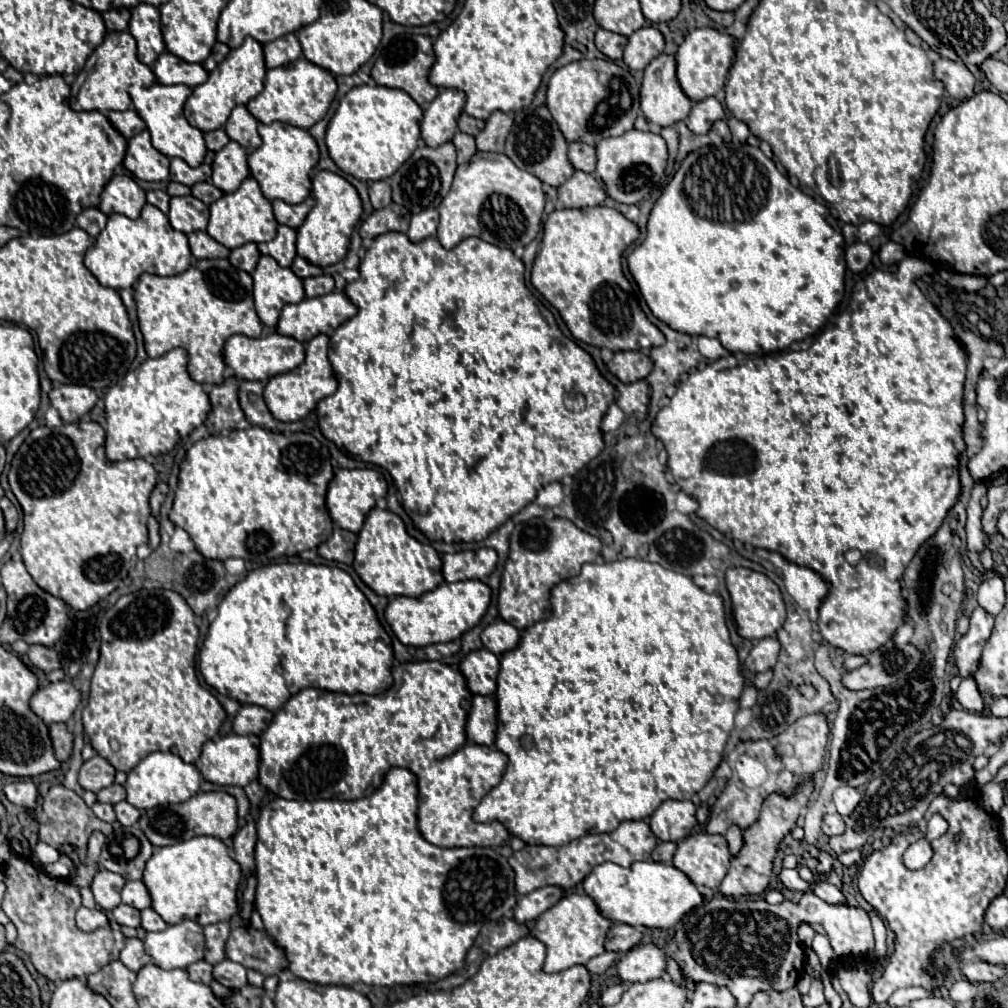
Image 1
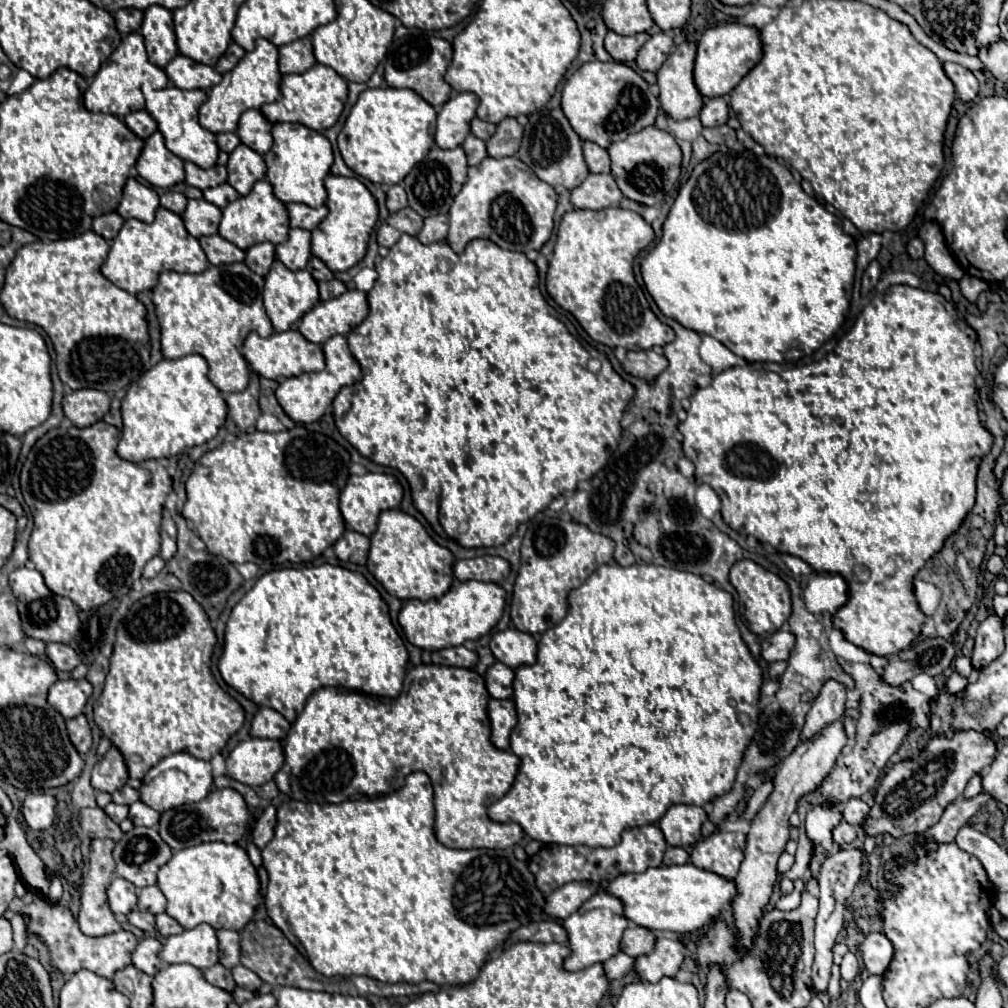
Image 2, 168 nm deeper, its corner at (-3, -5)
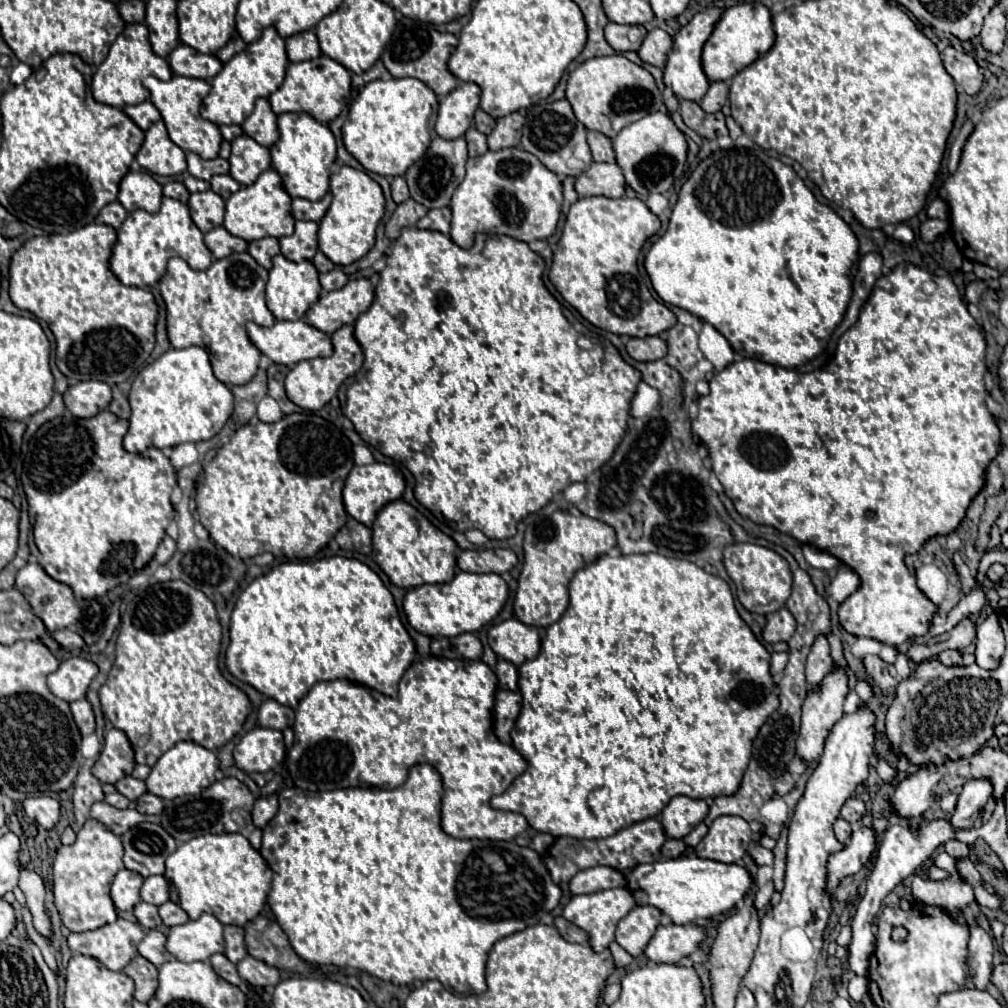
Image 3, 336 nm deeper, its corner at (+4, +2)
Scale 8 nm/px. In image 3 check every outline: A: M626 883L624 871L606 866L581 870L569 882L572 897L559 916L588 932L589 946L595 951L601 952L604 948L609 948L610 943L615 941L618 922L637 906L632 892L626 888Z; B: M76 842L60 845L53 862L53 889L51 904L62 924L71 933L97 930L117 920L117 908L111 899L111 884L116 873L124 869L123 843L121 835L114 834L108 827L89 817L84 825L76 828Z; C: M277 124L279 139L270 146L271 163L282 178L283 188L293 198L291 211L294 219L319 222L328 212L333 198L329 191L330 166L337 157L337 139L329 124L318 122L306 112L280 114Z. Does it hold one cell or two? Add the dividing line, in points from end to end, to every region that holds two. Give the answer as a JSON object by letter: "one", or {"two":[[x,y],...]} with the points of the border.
{"A":{"two":[[625,887],[611,887],[591,893],[572,895]]},"B":"one","C":{"two":[[329,192],[315,201],[304,197],[293,198]]}}

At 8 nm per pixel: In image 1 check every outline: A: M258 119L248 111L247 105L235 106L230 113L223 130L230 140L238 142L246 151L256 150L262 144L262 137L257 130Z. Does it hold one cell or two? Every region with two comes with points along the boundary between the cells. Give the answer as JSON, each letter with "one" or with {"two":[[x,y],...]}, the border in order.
{"A":"one"}

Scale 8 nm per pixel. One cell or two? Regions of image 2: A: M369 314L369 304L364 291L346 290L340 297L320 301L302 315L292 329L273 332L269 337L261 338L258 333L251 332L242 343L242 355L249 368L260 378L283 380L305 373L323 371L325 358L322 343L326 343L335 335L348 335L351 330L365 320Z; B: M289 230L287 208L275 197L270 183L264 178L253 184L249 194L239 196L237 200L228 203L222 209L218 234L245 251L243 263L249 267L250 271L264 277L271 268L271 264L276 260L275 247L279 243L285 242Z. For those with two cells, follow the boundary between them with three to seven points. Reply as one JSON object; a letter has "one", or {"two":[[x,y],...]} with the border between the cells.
{"A":{"two":[[295,327],[306,338],[321,345]]},"B":{"two":[[275,246],[267,241],[256,242],[244,250]]}}

